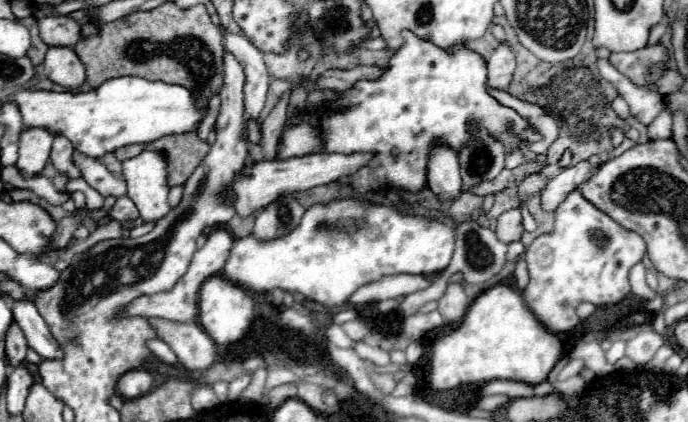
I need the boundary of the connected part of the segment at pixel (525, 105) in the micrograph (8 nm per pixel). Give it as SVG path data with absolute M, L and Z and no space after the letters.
M505 88L503 90L493 90L491 92L501 104L517 110L523 118L527 118L537 130L539 134L543 136L539 142L533 142L533 144L525 144L527 150L531 150L533 154L545 154L549 150L549 146L559 138L559 122L553 114L549 114L547 110L543 110L541 106L535 106L535 104L529 104L529 102L523 102L515 96L511 96Z

